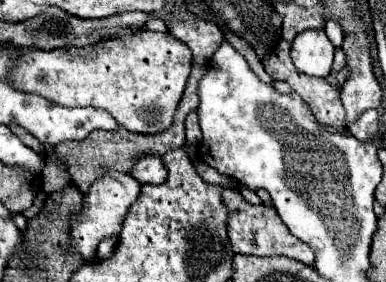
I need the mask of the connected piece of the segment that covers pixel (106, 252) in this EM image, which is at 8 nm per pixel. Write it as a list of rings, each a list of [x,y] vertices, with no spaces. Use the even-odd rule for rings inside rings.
[[[108,237],[108,239],[100,241],[96,257],[98,257],[98,259],[108,259],[108,257],[112,255],[112,251],[116,249],[116,243],[118,243],[118,237]]]

